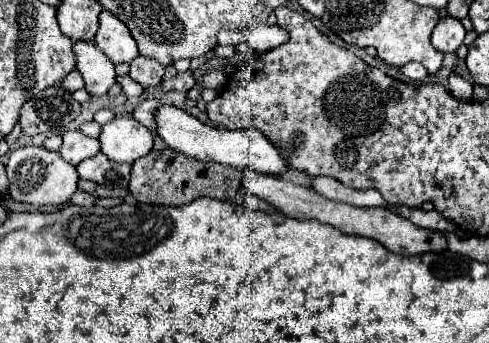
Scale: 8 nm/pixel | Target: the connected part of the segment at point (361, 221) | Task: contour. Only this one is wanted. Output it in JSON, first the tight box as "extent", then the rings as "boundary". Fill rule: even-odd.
{"extent":[243,170,447,256],"boundary":[[[245,170],[243,190],[257,194],[261,200],[269,202],[273,208],[277,208],[281,214],[285,214],[289,218],[315,218],[319,222],[325,222],[325,224],[339,228],[345,234],[373,238],[395,254],[411,256],[411,254],[447,250],[447,238],[441,232],[419,228],[419,226],[411,224],[407,218],[403,218],[391,210],[385,210],[385,208],[357,208],[357,206],[351,206],[345,202],[329,200],[323,194],[315,192],[311,186],[301,186],[301,184],[287,182],[283,178],[265,176],[265,174],[255,172],[255,170]]]}

